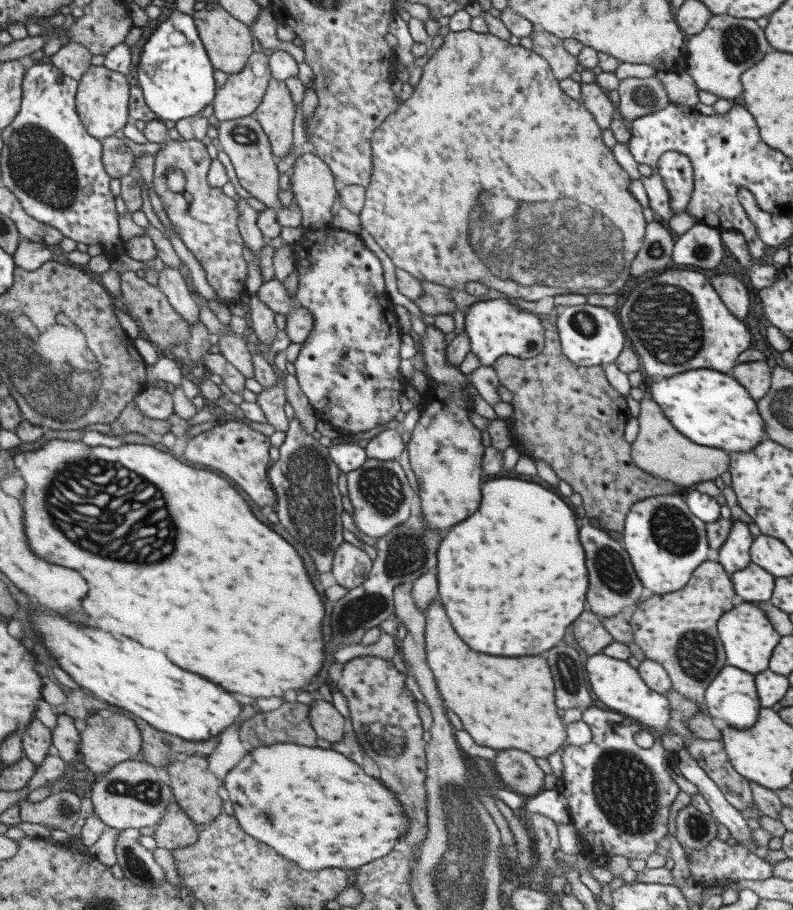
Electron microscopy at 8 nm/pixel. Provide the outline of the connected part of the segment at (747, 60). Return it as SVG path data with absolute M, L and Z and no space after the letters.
M711 15L703 30L691 37L686 36L685 42L685 73L693 80L694 86L728 102L742 93L741 73L757 64L763 54L773 52L765 40L764 30L754 20L729 15Z

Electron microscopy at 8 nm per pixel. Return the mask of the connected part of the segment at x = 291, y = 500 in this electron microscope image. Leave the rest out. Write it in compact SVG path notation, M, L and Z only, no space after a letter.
M296 417L288 420L288 429L284 432L285 437L278 447L279 457L271 461L268 467L268 481L272 486L277 500L275 500L275 514L279 518L279 524L293 536L295 546L305 548L305 550L323 550L323 554L301 554L307 562L313 562L313 572L330 572L332 567L332 557L334 551L340 546L342 540L341 512L341 494L337 490L337 475L339 469L331 460L328 448L322 446L312 435L307 434L301 427Z

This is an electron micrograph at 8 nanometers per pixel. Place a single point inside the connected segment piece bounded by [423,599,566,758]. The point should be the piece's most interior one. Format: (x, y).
(503, 703)

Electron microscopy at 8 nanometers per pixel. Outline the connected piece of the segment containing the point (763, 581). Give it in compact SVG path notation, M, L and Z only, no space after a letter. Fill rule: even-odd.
M750 562L745 568L729 574L737 596L748 603L768 601L774 588L774 577Z

